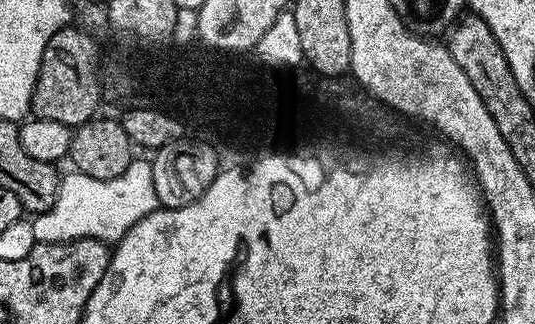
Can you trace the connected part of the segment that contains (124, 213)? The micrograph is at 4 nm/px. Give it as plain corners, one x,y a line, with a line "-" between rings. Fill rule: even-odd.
134,158
133,163
127,165
127,169
123,173
119,173
119,177
110,179
87,177
82,171
76,169
70,170
70,172
70,175
67,173
61,175
61,184
59,193
55,197
55,205
51,205
51,209
40,212
32,220
35,237
39,243
66,243
76,239
98,239
100,243
113,245
117,240
122,239
131,229
131,225
135,225
143,217
147,217
152,211
158,210
159,204
155,193
152,163

